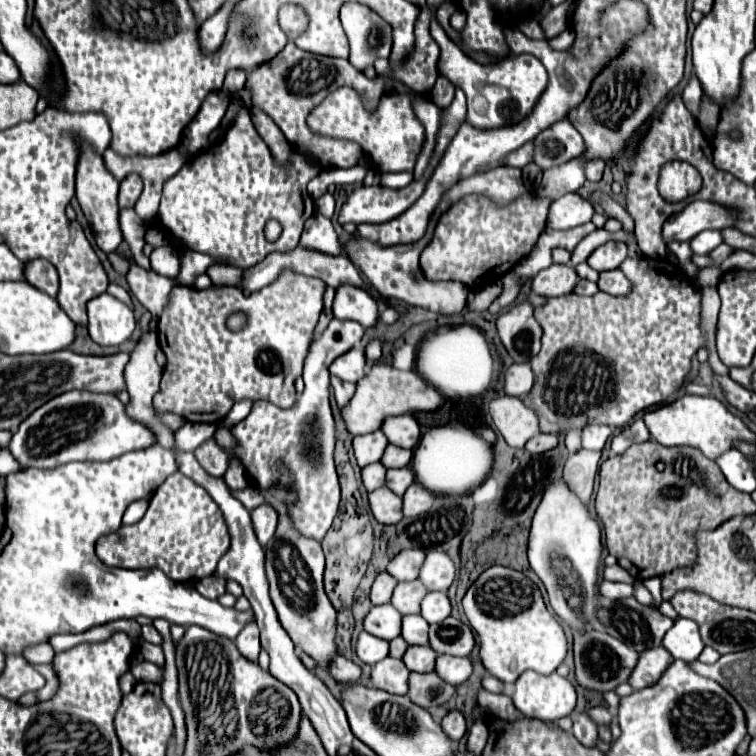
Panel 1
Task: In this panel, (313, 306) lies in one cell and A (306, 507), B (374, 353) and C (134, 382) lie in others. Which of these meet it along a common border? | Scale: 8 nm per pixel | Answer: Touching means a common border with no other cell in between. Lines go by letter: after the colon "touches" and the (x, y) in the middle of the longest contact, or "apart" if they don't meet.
A: touches (277, 405)
B: apart
C: touches (158, 389)

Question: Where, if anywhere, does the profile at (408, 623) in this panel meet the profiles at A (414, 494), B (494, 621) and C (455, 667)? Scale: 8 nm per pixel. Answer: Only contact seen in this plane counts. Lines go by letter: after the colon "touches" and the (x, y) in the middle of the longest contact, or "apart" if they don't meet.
A: apart
B: apart
C: apart

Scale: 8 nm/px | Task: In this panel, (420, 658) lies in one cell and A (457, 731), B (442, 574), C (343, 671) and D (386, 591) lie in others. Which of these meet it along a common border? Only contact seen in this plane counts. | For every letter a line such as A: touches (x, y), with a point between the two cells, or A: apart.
A: apart
B: apart
C: apart
D: apart

